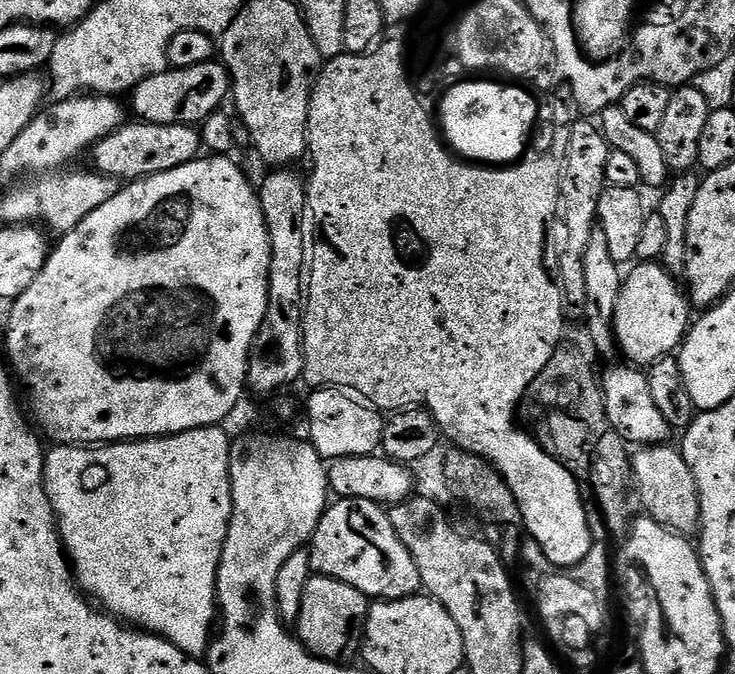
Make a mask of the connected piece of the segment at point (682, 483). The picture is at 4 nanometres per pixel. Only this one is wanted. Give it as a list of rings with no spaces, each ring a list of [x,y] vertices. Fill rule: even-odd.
[[[671,443],[649,444],[640,446],[631,453],[632,473],[636,479],[636,495],[640,497],[643,511],[652,519],[666,526],[671,532],[692,534],[700,526],[700,499],[698,498],[698,482],[694,482],[694,474],[690,474],[690,466],[686,466],[686,458],[679,447],[671,448]]]

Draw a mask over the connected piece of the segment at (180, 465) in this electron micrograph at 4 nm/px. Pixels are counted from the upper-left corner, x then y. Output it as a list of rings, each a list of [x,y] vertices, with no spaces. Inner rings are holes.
[[[220,426],[195,428],[173,436],[157,436],[146,440],[130,440],[103,446],[56,446],[47,453],[44,461],[44,489],[56,513],[60,540],[64,544],[77,584],[85,597],[91,598],[103,611],[135,626],[153,633],[178,646],[187,656],[197,658],[207,653],[214,635],[214,621],[218,616],[216,602],[216,579],[224,543],[228,537],[228,524],[232,521],[232,479],[228,469],[232,440]]]

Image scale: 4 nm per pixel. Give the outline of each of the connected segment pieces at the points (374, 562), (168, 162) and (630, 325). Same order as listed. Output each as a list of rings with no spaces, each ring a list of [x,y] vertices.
[[[349,496],[329,503],[312,535],[310,551],[313,573],[346,582],[373,601],[401,600],[421,591],[418,566],[414,566],[410,550],[398,538],[387,511],[369,500]]]
[[[125,122],[106,138],[92,145],[91,167],[101,176],[109,176],[117,182],[143,180],[145,176],[174,170],[186,162],[197,159],[202,152],[202,136],[191,124],[145,124]]]
[[[640,262],[631,269],[632,273],[623,277],[620,293],[618,294],[618,306],[614,306],[614,326],[612,331],[621,353],[629,356],[631,363],[636,366],[651,366],[655,360],[663,356],[673,355],[684,342],[688,334],[690,319],[688,320],[688,308],[690,301],[685,289],[678,285],[677,277],[669,274],[660,262]]]

